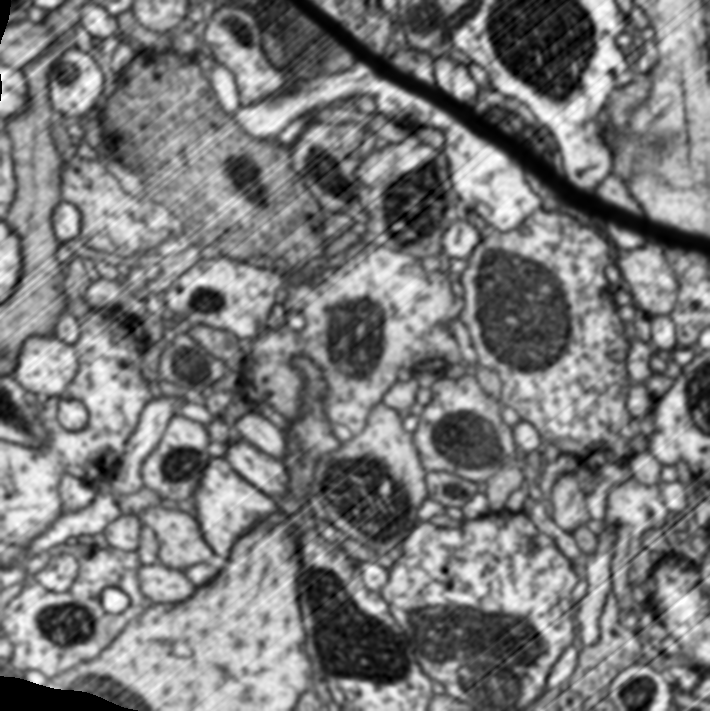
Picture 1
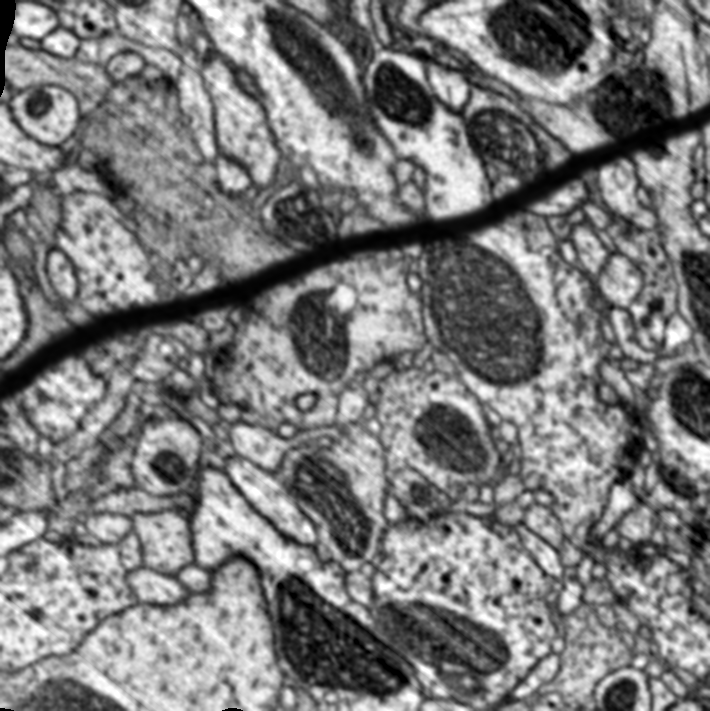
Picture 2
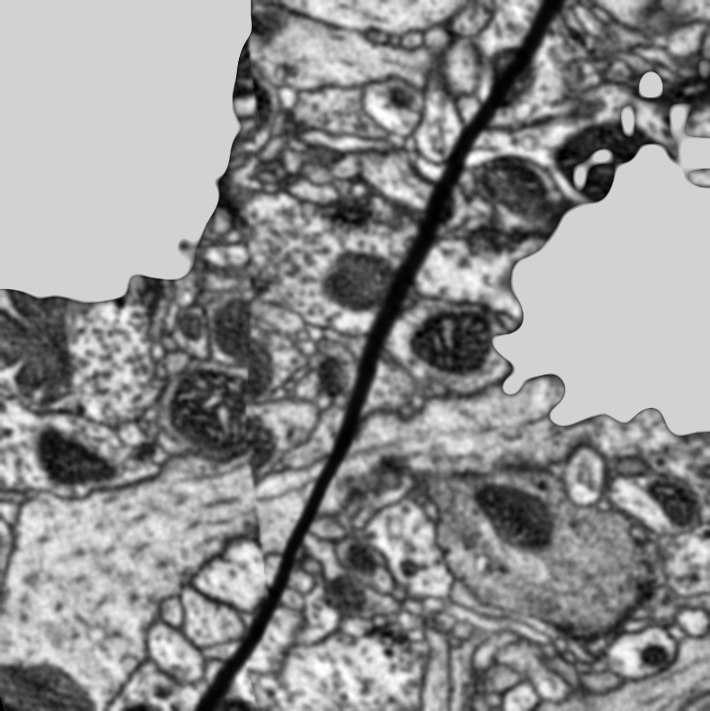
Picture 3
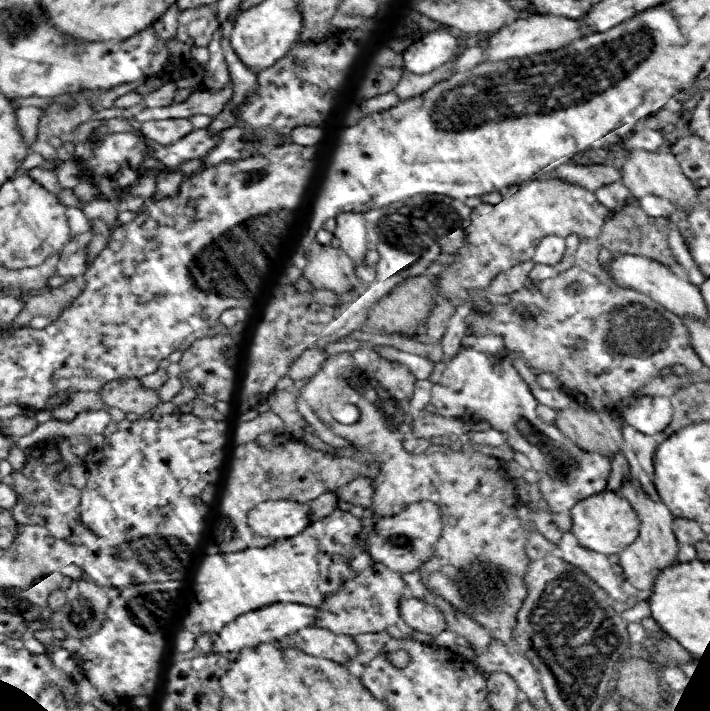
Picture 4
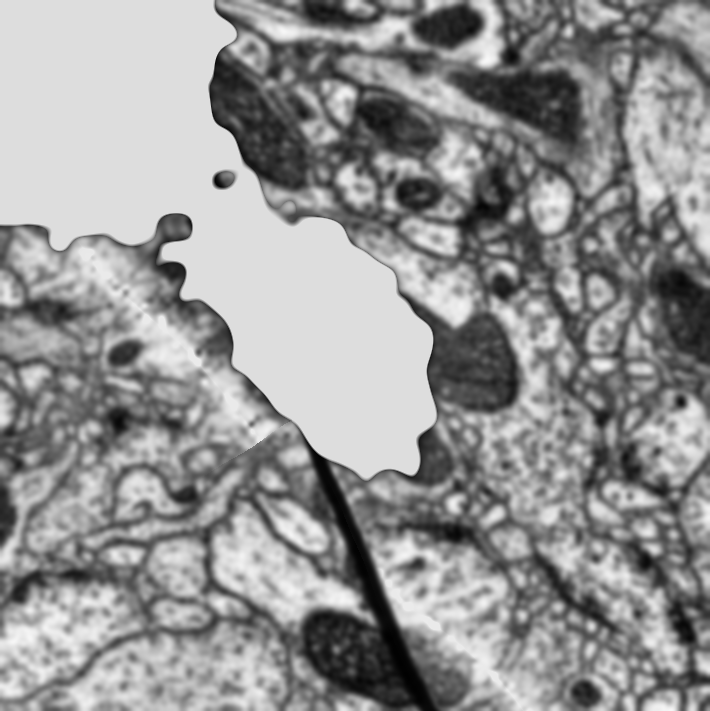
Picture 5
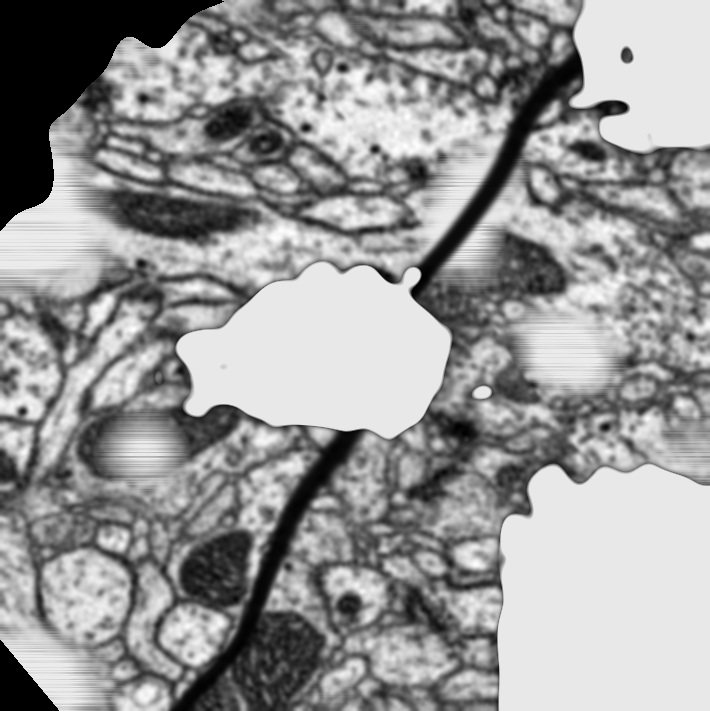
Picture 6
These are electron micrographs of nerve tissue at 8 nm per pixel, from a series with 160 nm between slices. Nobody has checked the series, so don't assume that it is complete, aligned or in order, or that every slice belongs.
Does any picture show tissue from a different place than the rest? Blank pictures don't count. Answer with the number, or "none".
none

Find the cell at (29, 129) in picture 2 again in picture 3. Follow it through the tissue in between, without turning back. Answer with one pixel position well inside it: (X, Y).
(633, 654)

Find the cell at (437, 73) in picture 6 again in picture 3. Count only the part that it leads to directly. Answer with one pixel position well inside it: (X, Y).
(395, 106)

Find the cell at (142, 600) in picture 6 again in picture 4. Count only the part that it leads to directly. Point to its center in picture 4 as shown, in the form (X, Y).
(655, 545)

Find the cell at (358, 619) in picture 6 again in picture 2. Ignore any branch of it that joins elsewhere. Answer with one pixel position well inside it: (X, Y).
(169, 451)

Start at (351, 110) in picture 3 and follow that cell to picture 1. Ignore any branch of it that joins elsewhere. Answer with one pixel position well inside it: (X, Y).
(695, 308)

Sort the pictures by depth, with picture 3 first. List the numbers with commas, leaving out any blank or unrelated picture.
3, 1, 2, 5, 4, 6

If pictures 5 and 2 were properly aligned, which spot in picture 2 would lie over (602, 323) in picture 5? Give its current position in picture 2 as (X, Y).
(636, 310)

